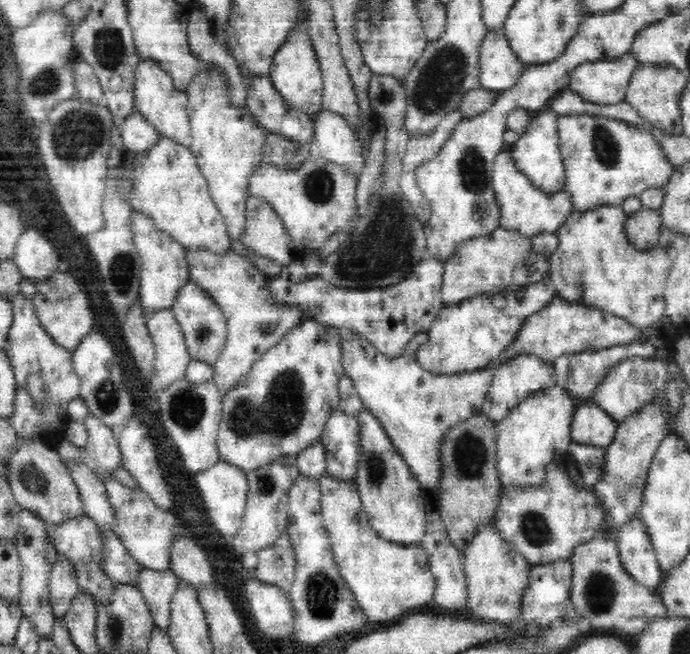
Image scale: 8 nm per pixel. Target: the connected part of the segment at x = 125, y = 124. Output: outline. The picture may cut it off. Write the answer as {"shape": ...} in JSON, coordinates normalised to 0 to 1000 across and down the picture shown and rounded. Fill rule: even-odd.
{"shape":[[[199,167],[177,180],[172,200],[178,214],[178,226],[187,237],[212,229],[229,205]]]}

